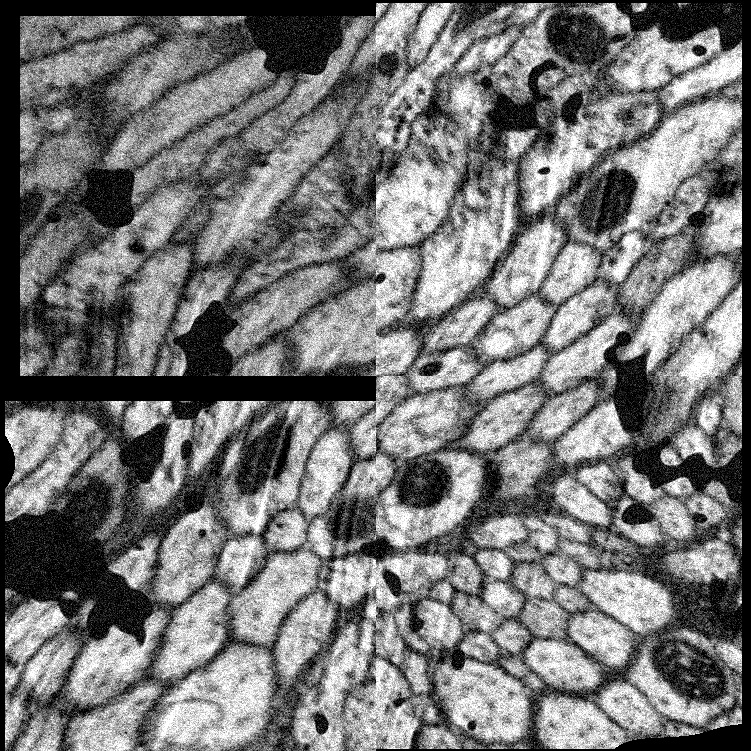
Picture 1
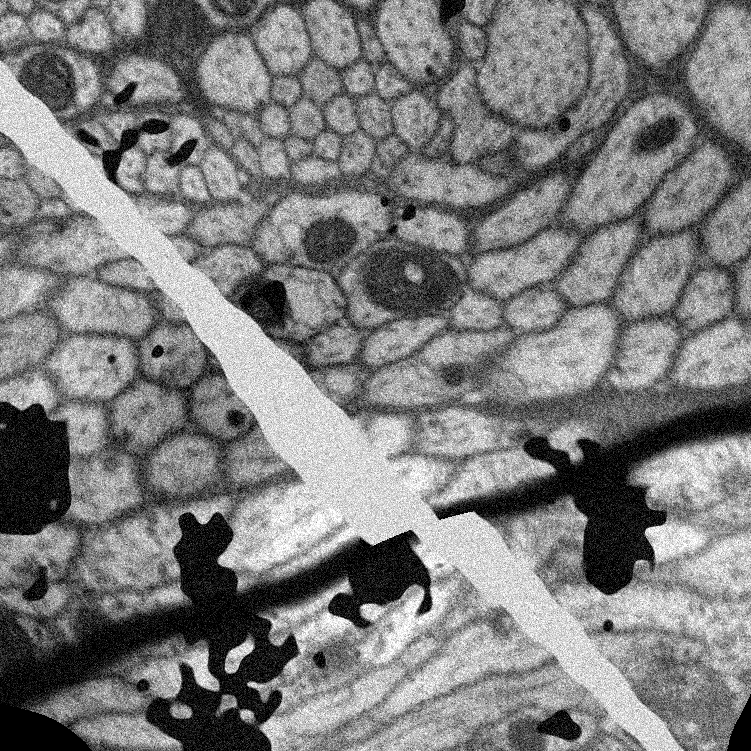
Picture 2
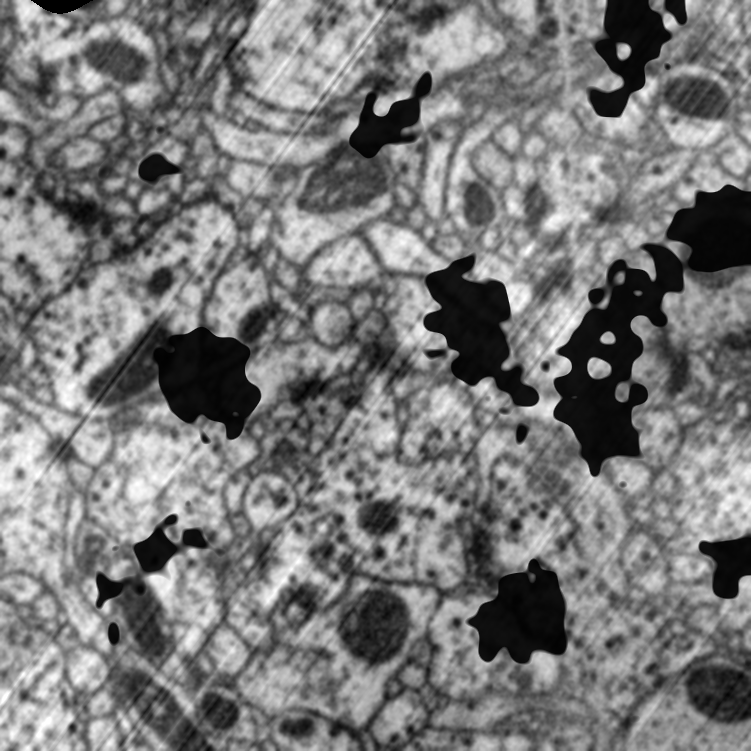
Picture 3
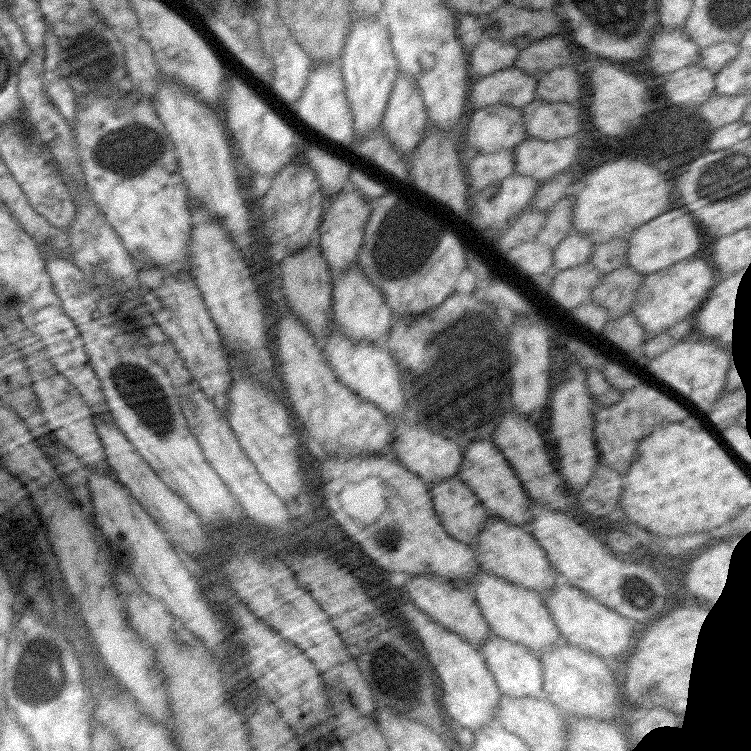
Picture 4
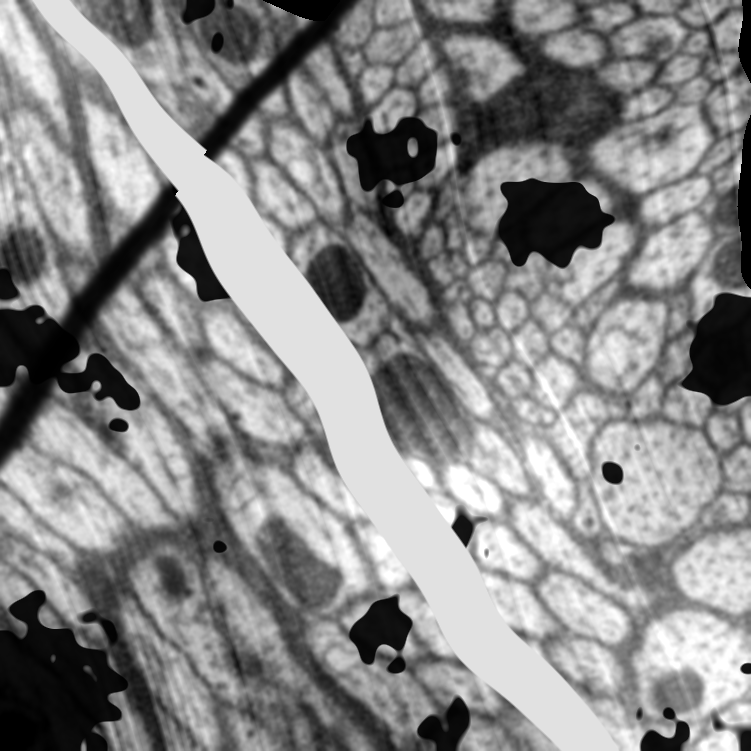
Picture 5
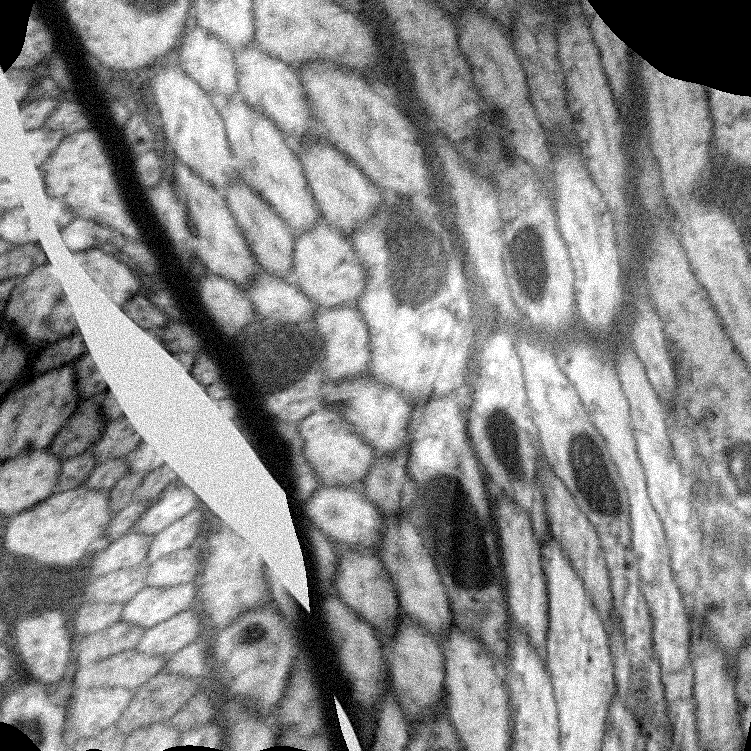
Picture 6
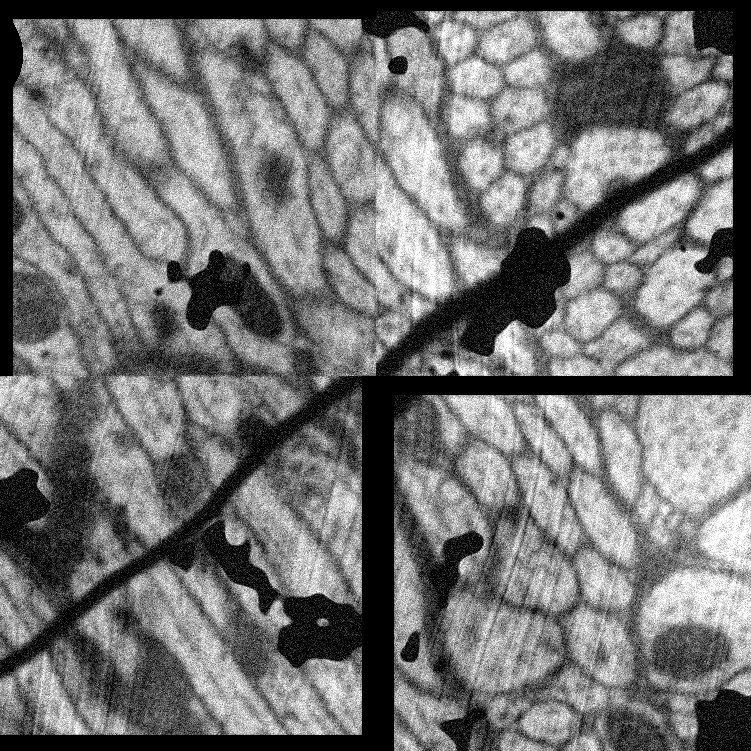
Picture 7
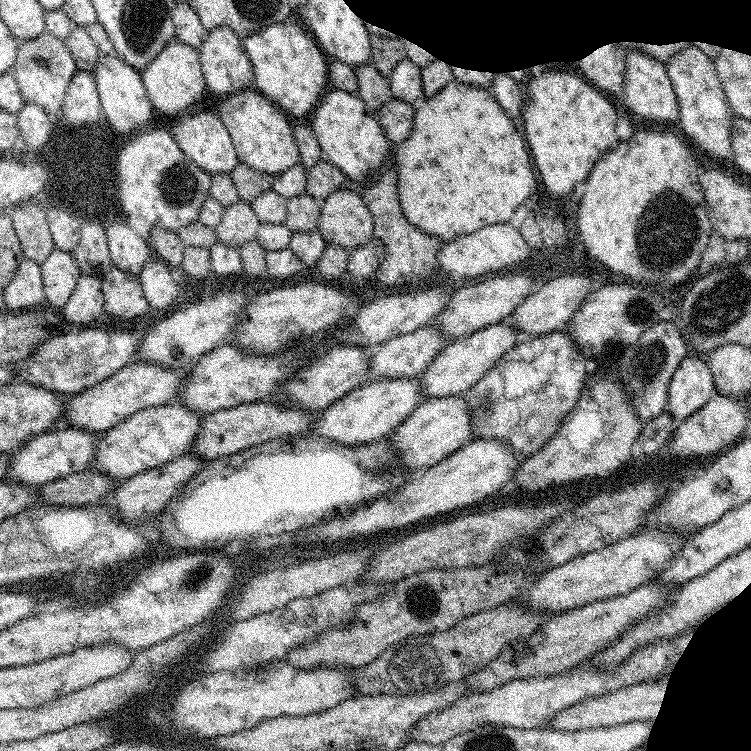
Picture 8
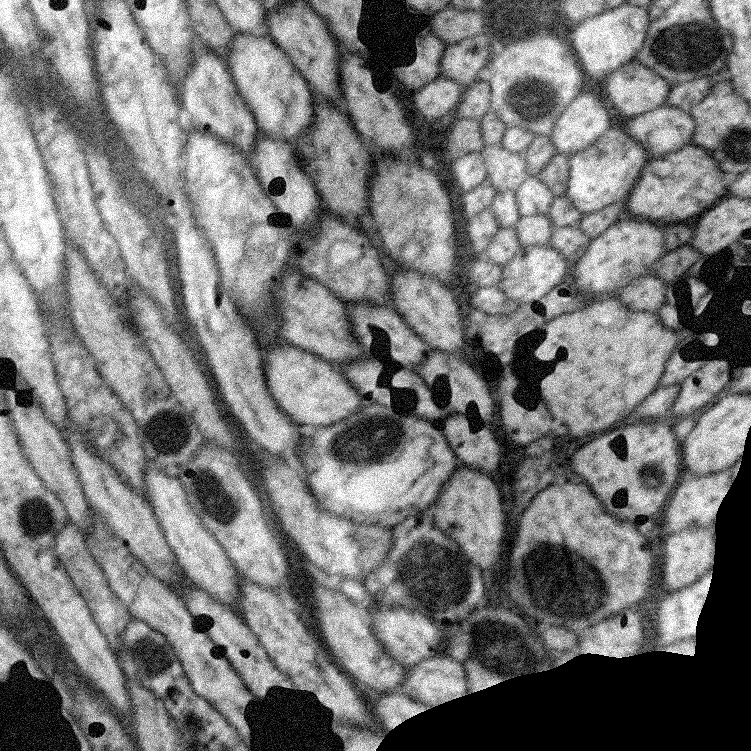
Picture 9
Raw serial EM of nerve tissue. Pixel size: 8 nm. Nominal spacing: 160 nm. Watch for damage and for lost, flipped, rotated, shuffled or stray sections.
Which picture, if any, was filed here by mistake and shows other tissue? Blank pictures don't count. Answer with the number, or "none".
3

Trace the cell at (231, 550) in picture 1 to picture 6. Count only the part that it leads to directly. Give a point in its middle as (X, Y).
(327, 271)

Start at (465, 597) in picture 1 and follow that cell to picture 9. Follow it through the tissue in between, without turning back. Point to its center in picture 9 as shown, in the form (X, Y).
(536, 231)

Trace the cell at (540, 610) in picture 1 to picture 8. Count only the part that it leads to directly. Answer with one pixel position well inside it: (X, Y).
(250, 181)

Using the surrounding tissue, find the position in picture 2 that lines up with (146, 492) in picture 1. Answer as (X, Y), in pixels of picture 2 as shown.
(640, 420)

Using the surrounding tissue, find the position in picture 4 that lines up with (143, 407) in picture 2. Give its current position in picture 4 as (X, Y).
(338, 173)

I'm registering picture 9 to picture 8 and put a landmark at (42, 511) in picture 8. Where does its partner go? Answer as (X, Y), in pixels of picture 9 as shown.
(198, 29)

